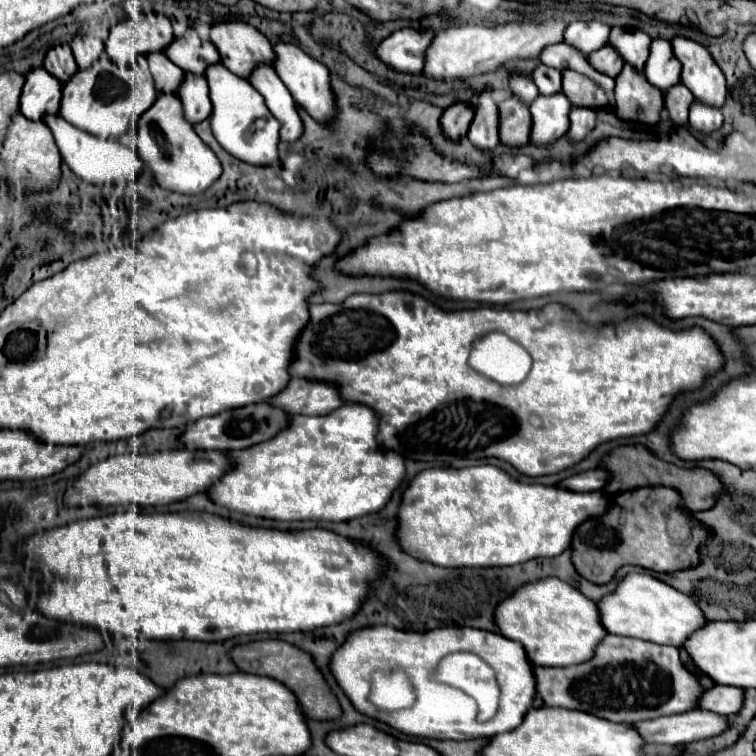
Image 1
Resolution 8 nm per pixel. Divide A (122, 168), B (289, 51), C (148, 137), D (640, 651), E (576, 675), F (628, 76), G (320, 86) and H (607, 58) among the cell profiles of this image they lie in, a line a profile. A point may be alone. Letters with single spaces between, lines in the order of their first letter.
A
B G
C
D E
F
H

